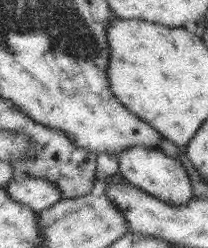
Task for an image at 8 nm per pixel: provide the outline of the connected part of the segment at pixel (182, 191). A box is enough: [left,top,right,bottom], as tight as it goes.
[118,145,191,204]

